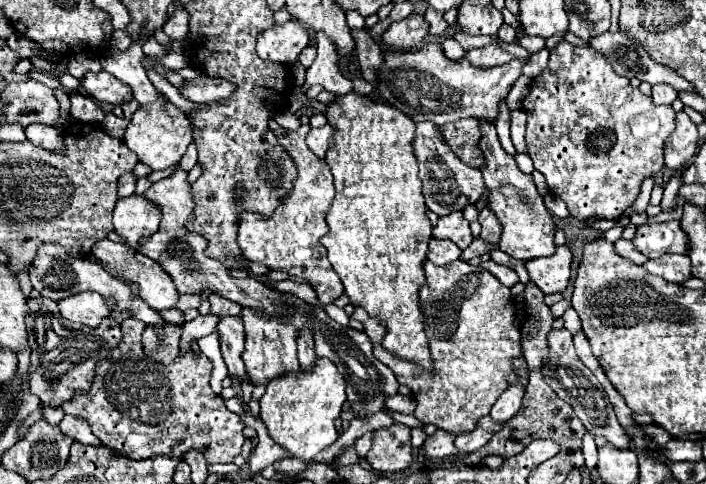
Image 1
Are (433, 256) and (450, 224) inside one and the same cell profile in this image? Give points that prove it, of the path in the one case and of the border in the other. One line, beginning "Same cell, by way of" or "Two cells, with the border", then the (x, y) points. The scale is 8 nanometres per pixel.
Two cells, with the border (433, 237), (437, 239), (452, 241), (454, 242), (454, 244), (456, 244), (456, 246), (458, 246), (458, 248), (462, 249)

